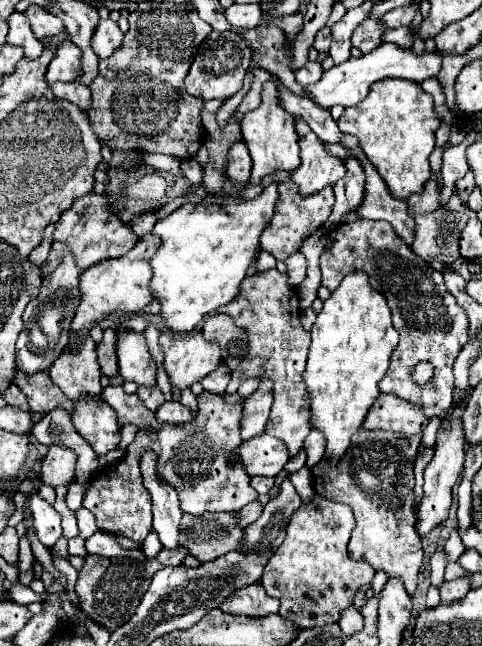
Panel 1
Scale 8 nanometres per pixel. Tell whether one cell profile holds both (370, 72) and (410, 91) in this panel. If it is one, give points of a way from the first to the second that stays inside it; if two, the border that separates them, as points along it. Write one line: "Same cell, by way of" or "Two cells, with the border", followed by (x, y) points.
Two cells, with the border (345, 109), (356, 106), (356, 104), (365, 100), (372, 84), (382, 79), (401, 78), (419, 83)

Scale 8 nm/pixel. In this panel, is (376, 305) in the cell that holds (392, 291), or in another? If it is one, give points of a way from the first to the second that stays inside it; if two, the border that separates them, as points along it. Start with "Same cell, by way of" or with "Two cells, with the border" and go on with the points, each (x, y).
Two cells, with the border (355, 272), (363, 272), (365, 275), (368, 275), (370, 286), (384, 296), (399, 338)

